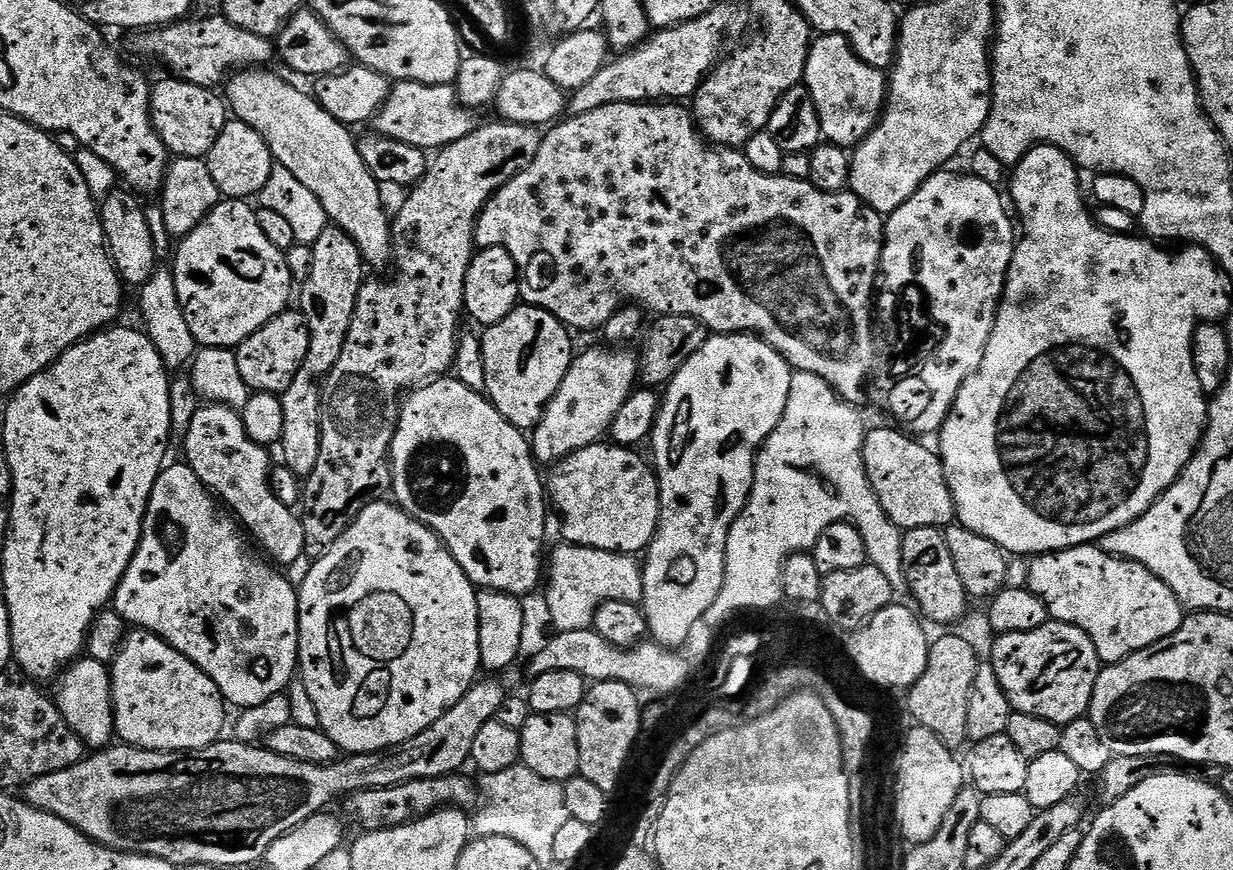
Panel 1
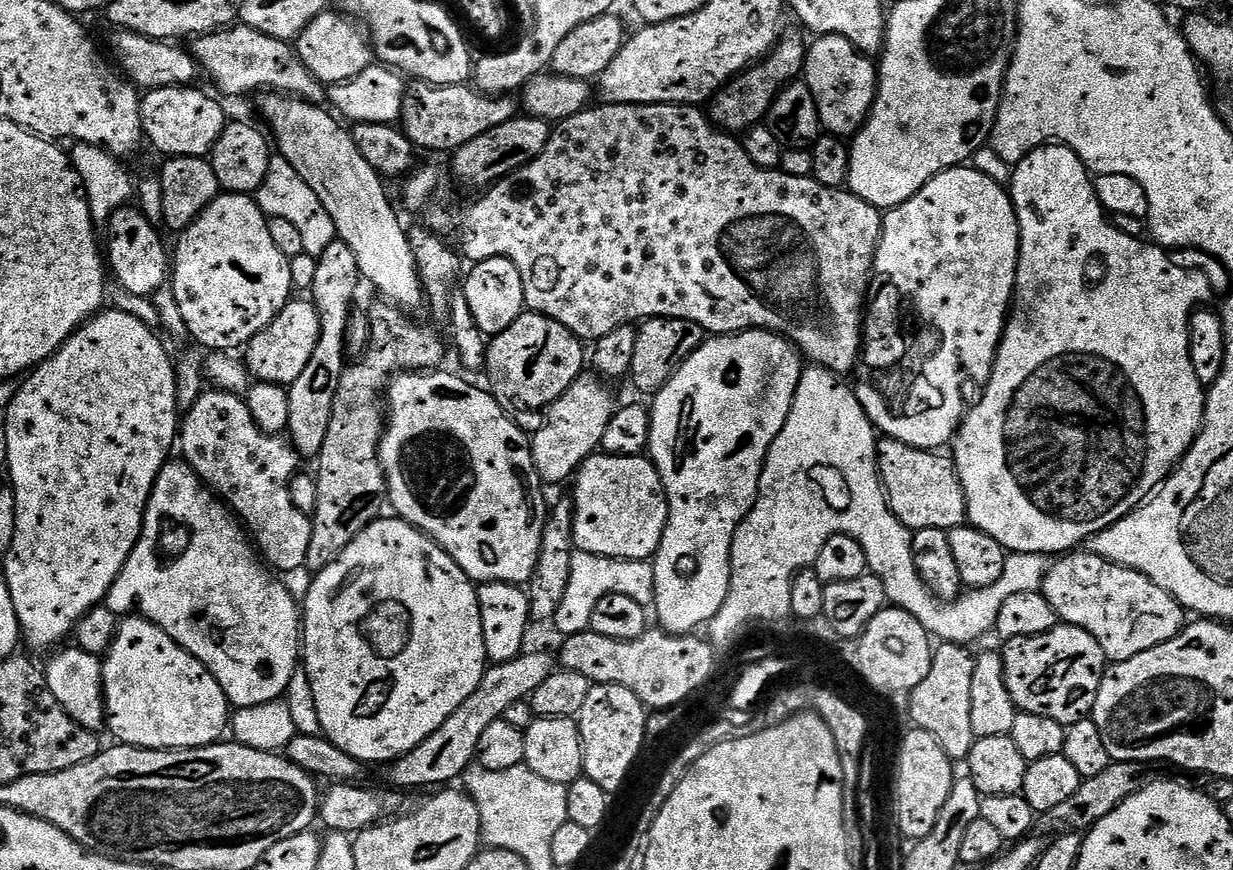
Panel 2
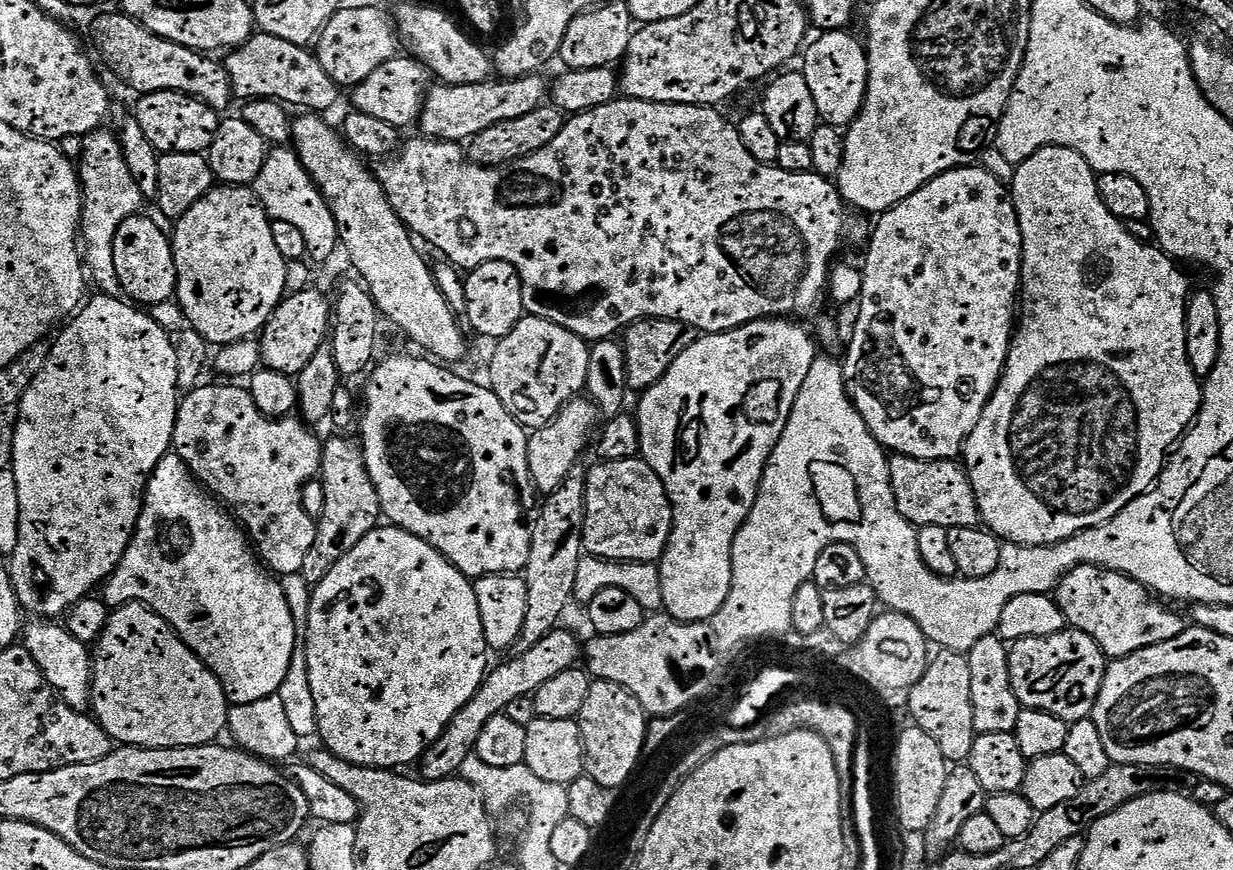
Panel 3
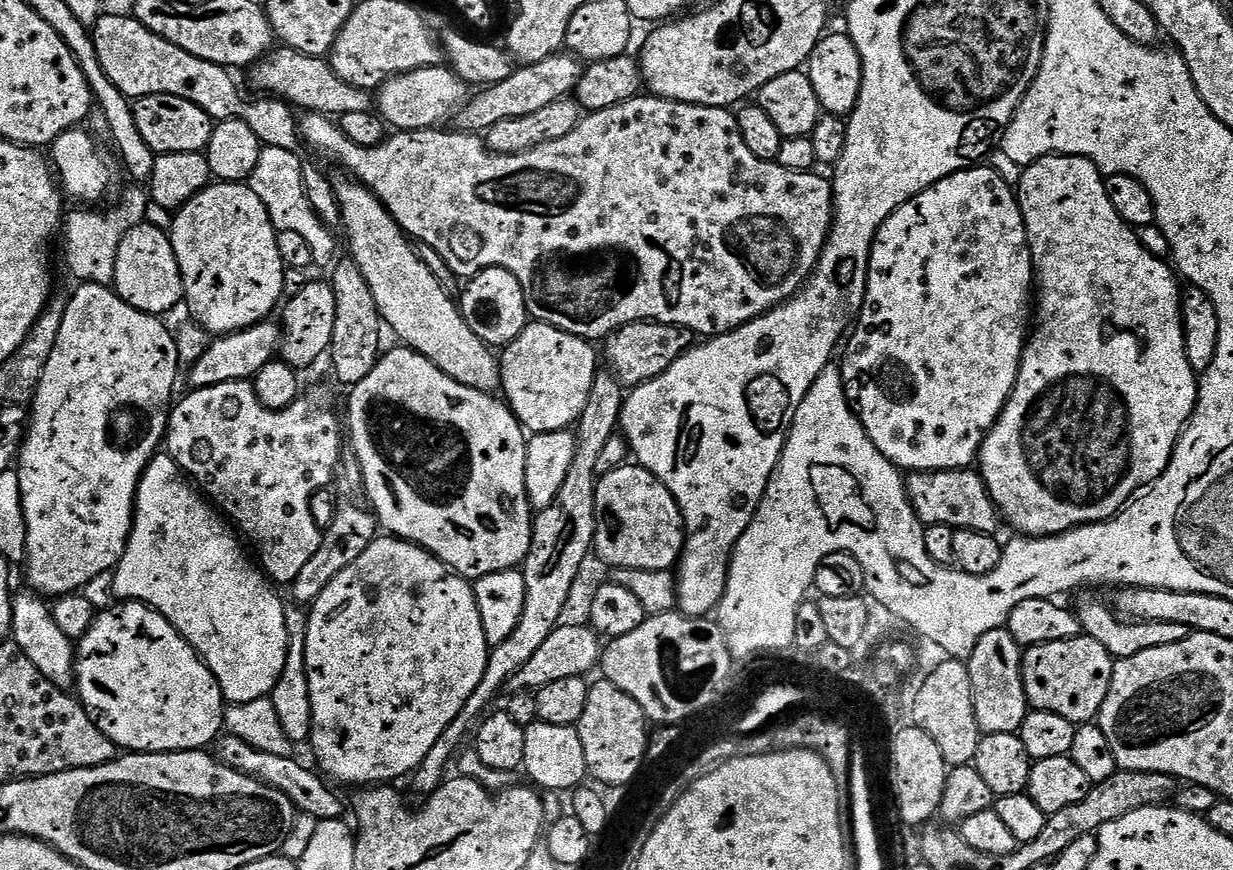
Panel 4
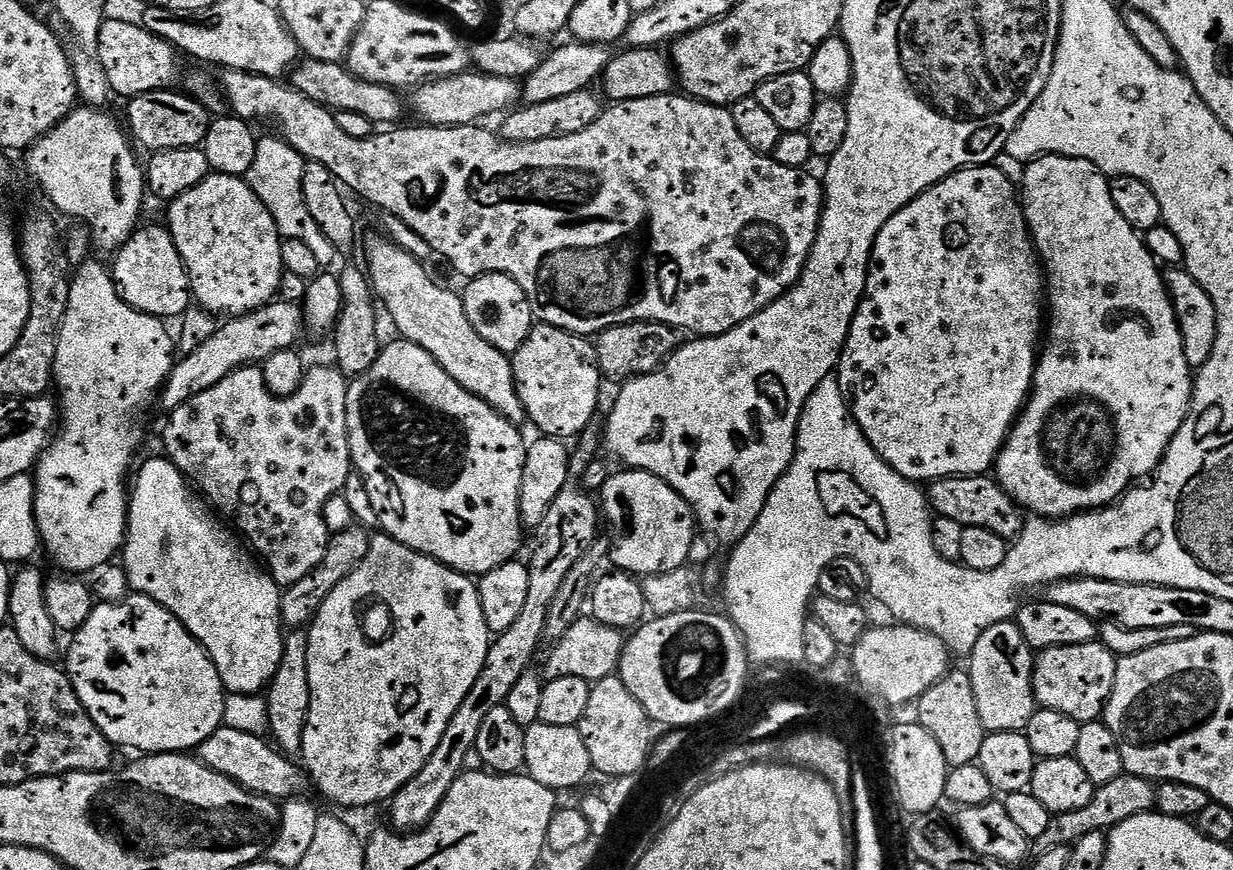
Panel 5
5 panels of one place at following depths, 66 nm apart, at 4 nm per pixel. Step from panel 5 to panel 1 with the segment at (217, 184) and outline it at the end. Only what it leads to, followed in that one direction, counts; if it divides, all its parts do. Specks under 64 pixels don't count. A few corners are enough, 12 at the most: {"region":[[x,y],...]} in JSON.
{"region":[[221,199],[170,265],[197,345],[235,349],[294,277],[247,199]]}

